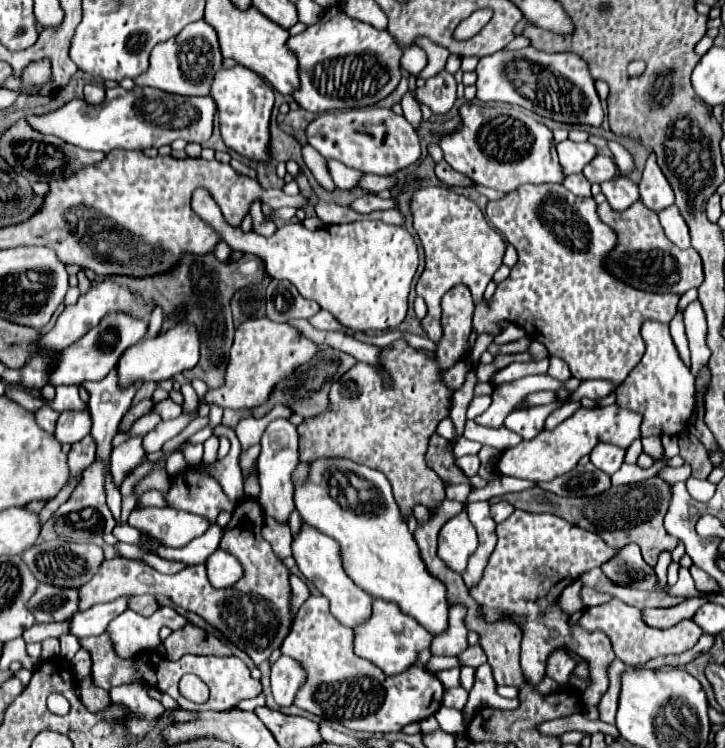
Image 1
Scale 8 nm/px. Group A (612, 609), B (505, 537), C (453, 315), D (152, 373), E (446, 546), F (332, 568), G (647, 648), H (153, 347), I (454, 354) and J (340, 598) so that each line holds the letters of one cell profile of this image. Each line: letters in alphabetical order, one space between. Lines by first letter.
A G
B
C I
D H
E
F J

